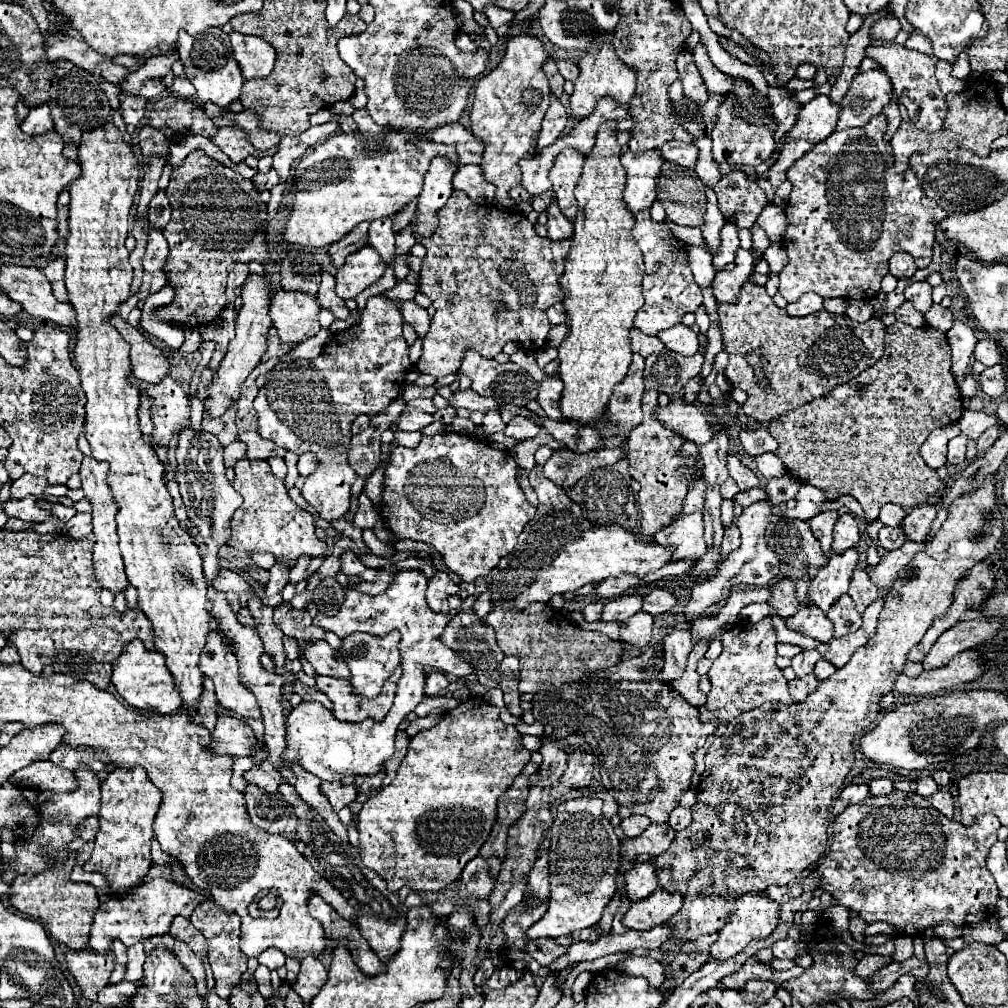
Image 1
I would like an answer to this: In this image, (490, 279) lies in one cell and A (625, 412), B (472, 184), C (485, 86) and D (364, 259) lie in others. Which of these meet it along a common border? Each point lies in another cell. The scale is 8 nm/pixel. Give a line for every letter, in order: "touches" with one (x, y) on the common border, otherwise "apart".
A: apart
B: touches (471, 199)
C: touches (503, 207)
D: apart

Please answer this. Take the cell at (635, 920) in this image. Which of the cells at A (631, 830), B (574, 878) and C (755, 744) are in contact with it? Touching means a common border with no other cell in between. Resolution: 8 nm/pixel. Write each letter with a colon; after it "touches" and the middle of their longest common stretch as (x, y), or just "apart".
A: apart
B: apart
C: touches (673, 892)

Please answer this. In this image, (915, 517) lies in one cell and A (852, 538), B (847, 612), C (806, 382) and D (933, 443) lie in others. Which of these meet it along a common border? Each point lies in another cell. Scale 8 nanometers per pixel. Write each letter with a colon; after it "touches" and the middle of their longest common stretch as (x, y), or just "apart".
A: apart
B: apart
C: apart
D: apart

